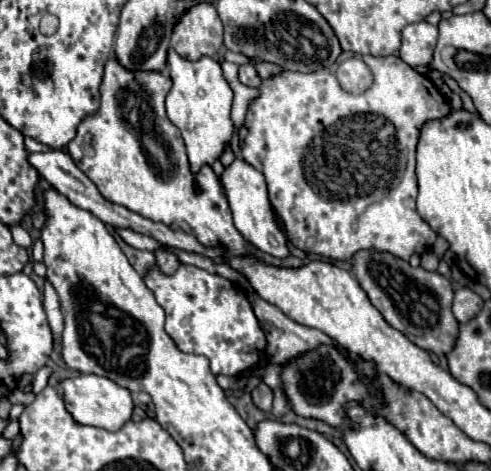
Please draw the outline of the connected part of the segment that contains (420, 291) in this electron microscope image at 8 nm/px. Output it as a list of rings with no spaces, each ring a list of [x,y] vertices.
[[[379,250],[355,252],[351,260],[351,274],[357,278],[369,302],[381,312],[385,322],[405,334],[415,346],[435,352],[435,356],[445,356],[455,348],[459,322],[451,312],[453,286],[445,276],[421,266],[413,268],[407,260]]]

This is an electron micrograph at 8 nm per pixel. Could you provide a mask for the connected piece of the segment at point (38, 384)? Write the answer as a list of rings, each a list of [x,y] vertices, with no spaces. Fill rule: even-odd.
[[[43,366],[43,368],[35,374],[35,380],[33,380],[33,392],[35,392],[35,394],[39,394],[39,392],[47,386],[47,380],[49,380],[51,374],[53,374],[53,370],[51,370],[49,366]]]

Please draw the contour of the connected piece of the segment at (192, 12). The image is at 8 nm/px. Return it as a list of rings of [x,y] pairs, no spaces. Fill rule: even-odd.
[[[201,2],[185,10],[179,22],[173,26],[171,46],[179,56],[197,60],[201,56],[213,56],[223,46],[223,24],[213,4]]]

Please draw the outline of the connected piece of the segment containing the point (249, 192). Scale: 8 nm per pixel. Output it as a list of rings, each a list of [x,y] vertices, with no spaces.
[[[235,158],[229,166],[225,166],[225,170],[221,174],[221,182],[223,182],[225,194],[229,200],[229,208],[233,212],[235,228],[245,236],[245,240],[265,254],[279,256],[279,258],[289,256],[285,236],[275,226],[275,220],[273,220],[273,212],[271,212],[271,204],[269,204],[269,196],[267,196],[267,184],[265,184],[263,174],[259,170],[255,170],[251,164],[247,164],[243,158]]]

